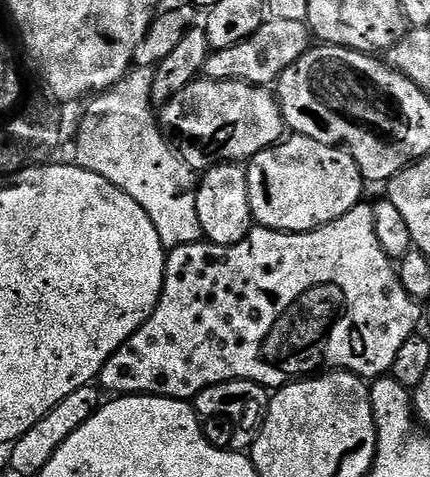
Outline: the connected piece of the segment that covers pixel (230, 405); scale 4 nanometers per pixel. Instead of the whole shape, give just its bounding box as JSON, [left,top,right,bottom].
[194,378,269,452]

